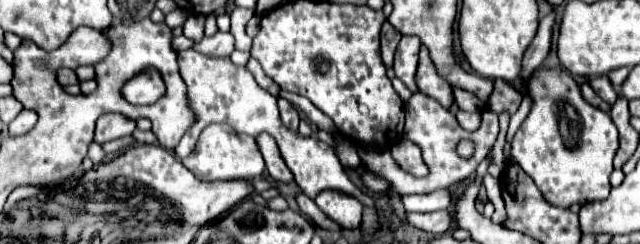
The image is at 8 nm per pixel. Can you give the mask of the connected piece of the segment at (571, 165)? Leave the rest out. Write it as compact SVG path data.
M540 68L528 82L528 94L532 108L512 140L512 160L536 182L544 198L554 204L568 208L574 202L586 204L592 200L604 200L610 194L608 176L612 174L612 160L618 150L618 130L608 112L590 106L580 94L576 80L562 68Z

